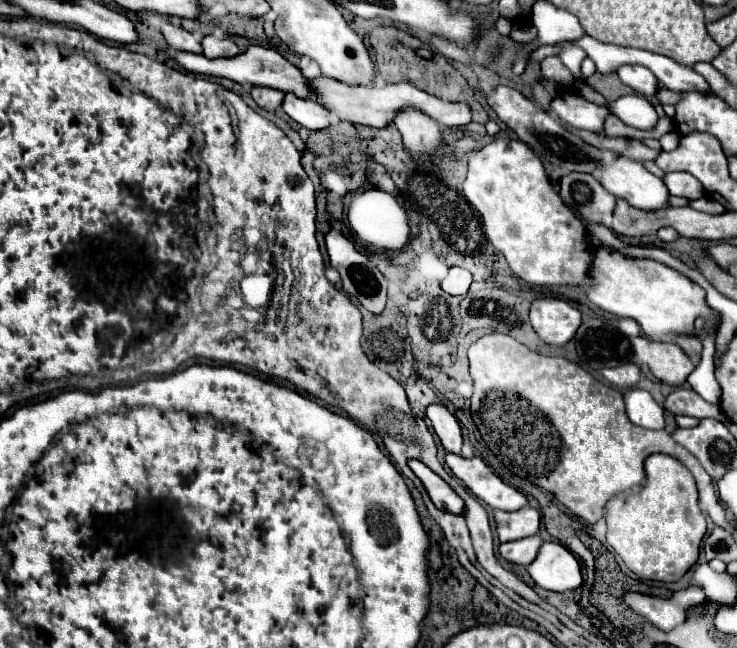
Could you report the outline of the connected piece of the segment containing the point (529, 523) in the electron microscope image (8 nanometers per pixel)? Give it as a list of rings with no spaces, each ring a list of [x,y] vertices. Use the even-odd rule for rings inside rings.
[[[525,505],[513,513],[495,511],[495,523],[497,523],[497,535],[501,543],[505,543],[505,541],[515,541],[535,535],[539,531],[541,515],[537,509]]]

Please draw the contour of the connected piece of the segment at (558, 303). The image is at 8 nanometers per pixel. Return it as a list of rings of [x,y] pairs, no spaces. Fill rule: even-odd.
[[[543,297],[531,303],[531,325],[549,345],[565,345],[581,325],[581,313],[563,299]]]

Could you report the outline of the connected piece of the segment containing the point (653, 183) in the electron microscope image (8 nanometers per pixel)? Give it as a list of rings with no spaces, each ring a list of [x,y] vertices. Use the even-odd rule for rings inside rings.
[[[623,155],[603,163],[599,181],[609,193],[625,199],[635,209],[659,211],[669,207],[669,193],[665,183],[649,173],[639,161],[627,159]]]

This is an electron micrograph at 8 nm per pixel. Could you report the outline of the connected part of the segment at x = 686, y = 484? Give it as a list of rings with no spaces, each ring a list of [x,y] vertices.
[[[649,455],[645,473],[647,483],[639,493],[607,501],[607,543],[639,579],[679,581],[695,565],[707,529],[697,501],[697,487],[689,469],[669,455]]]

